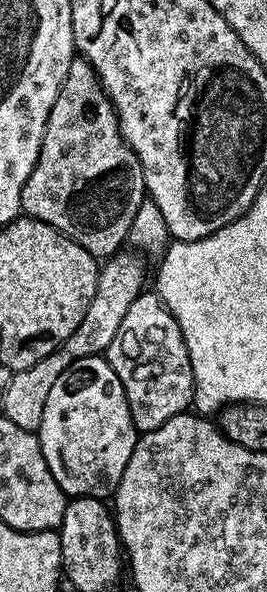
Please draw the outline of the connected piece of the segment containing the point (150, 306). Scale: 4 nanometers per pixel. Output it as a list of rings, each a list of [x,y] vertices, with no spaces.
[[[145,291],[130,303],[114,343],[106,350],[106,359],[126,391],[137,434],[162,427],[166,419],[185,412],[193,404],[192,368],[184,336],[174,315],[155,292]]]

